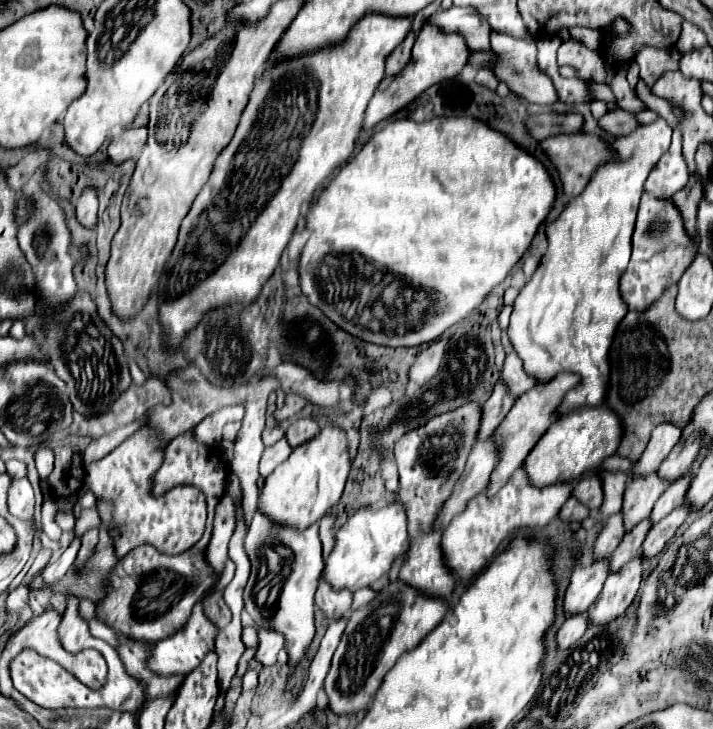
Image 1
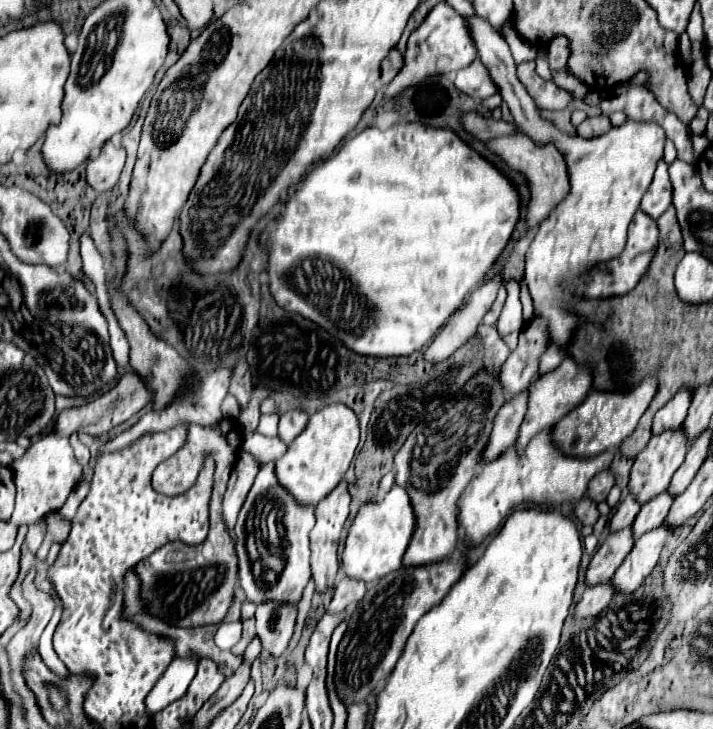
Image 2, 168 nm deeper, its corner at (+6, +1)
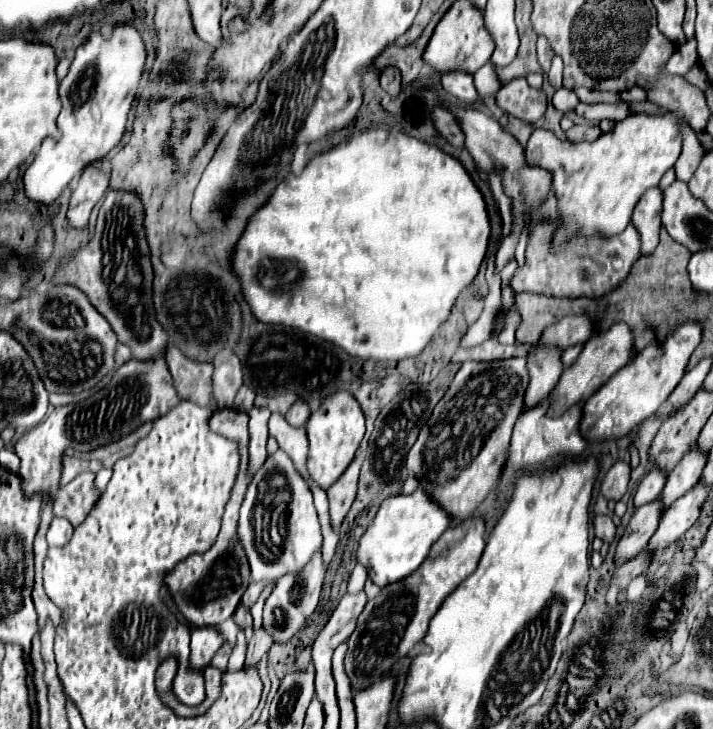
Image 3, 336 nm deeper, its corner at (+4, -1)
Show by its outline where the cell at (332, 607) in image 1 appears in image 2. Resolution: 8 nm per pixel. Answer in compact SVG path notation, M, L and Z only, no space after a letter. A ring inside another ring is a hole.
M341 481L317 507L315 507L315 517L317 525L311 531L311 575L315 581L315 591L325 593L333 589L333 583L337 581L337 571L339 571L339 537L341 529L349 517L349 491L347 491L347 481Z

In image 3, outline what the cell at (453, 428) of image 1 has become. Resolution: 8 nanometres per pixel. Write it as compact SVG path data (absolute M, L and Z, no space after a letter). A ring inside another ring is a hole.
M513 357L491 363L461 363L461 369L457 371L455 379L457 381L453 381L445 397L435 405L433 415L421 429L417 443L411 447L407 455L407 467L421 481L421 487L449 511L455 523L459 523L473 515L477 505L497 487L501 479L509 451L511 431L517 417L523 413L523 395L529 383L527 359Z

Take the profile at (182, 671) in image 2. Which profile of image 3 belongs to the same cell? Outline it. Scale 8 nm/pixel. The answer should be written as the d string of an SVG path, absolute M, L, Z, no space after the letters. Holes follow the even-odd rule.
M215 627L195 629L191 635L191 665L195 669L205 667L221 645L225 645L225 635Z

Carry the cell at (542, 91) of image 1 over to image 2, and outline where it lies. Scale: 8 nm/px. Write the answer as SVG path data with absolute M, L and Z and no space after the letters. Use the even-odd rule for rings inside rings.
M473 61L469 67L461 69L455 77L455 87L475 99L485 99L497 93L497 85L489 77L489 69L481 61Z

